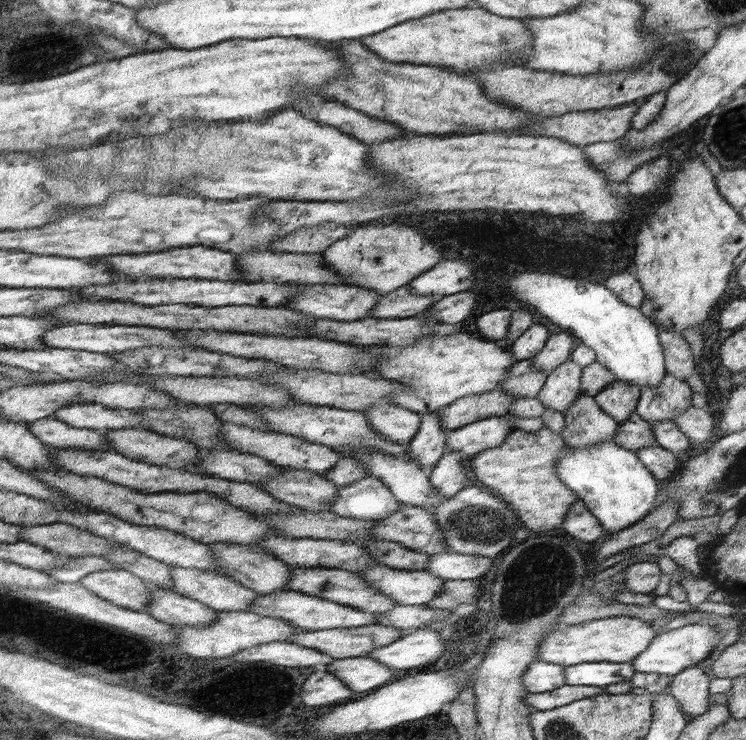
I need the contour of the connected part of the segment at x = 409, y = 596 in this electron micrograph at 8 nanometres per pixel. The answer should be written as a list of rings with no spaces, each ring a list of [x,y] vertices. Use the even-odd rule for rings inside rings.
[[[376,564],[360,572],[366,583],[394,600],[397,605],[416,606],[426,604],[444,588],[444,579],[424,570],[398,570]]]

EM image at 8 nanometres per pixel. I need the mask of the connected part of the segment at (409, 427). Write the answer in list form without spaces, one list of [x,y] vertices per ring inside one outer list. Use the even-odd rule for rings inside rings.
[[[383,403],[366,410],[363,414],[369,419],[376,433],[395,444],[407,446],[416,436],[421,424],[421,416],[392,403]]]

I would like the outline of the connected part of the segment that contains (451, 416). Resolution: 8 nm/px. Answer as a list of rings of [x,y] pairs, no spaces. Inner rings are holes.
[[[502,389],[466,396],[438,411],[444,430],[458,430],[481,419],[502,417],[509,414],[509,406],[518,399]]]

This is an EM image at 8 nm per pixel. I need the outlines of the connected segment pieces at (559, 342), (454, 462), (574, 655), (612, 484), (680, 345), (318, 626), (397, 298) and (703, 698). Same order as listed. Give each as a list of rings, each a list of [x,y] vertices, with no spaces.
[[[566,331],[552,334],[542,350],[536,353],[536,356],[530,361],[534,361],[534,365],[540,367],[548,376],[563,362],[569,360],[570,354],[577,343],[577,338]]]
[[[447,451],[428,472],[432,487],[444,497],[452,498],[461,489],[470,486],[468,470],[462,464],[464,458],[458,452]]]
[[[614,616],[596,619],[582,624],[570,624],[566,630],[554,630],[540,640],[538,661],[574,667],[586,662],[628,662],[638,658],[649,648],[650,642],[656,638],[652,626],[637,618]]]
[[[614,442],[602,443],[589,448],[571,448],[573,454],[557,465],[558,477],[577,493],[603,529],[614,535],[634,527],[653,510],[660,482],[644,468],[636,453]]]
[[[658,326],[658,336],[662,342],[662,349],[665,352],[665,366],[667,373],[680,381],[686,381],[695,372],[694,356],[692,350],[684,339],[676,332],[670,332],[666,328]]]
[[[276,590],[272,594],[257,594],[256,600],[250,604],[248,610],[260,616],[270,616],[286,620],[299,628],[312,631],[334,630],[334,628],[358,628],[376,624],[374,613],[362,612],[361,609],[350,605],[338,604],[337,601],[324,600],[318,596],[308,596],[306,593],[286,590]]]
[[[406,285],[382,295],[368,316],[381,319],[414,318],[432,308],[434,301],[432,295],[416,295],[410,291],[410,285]]]
[[[691,667],[670,682],[670,694],[678,701],[681,710],[696,718],[708,710],[710,704],[710,678],[700,668]]]

